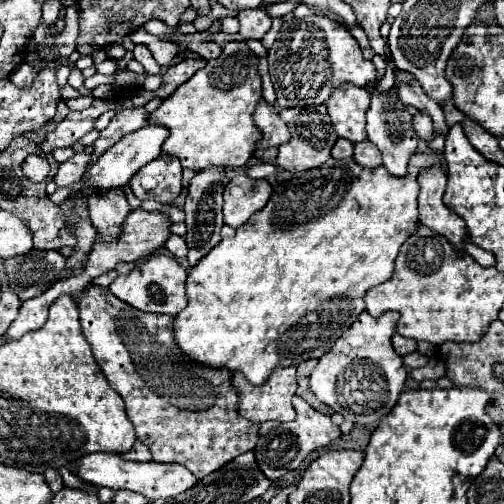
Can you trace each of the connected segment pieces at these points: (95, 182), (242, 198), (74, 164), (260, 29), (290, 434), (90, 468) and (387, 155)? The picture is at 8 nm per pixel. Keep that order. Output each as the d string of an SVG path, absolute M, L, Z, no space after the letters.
M148 122L146 126L142 126L140 130L132 132L132 134L126 134L120 142L116 142L112 148L108 148L100 158L98 162L86 172L86 178L92 186L100 186L102 190L110 188L110 186L124 186L130 182L130 178L144 166L148 164L150 160L158 158L162 154L162 144L164 140L168 138L168 130L164 130L164 126L160 124L154 124L154 122Z
M236 174L226 184L226 204L224 204L224 218L226 224L232 228L242 226L248 218L266 206L272 186L268 180L254 180L246 174Z
M78 152L74 154L70 160L62 162L56 176L54 176L54 182L58 186L72 186L74 182L78 182L84 174L84 168L86 164L90 162L90 154L84 154L84 152Z
M252 8L252 10L240 10L238 12L238 22L240 22L240 36L244 40L256 38L262 40L262 36L270 30L272 18L268 12L264 12L262 8Z
M294 396L294 406L296 406L296 420L294 422L288 422L288 424L280 424L276 430L270 430L268 434L260 436L258 438L258 444L254 448L254 454L256 454L256 460L258 460L258 466L260 470L270 478L270 480L276 480L276 478L282 478L288 470L296 470L302 466L304 458L316 450L316 448L322 448L322 446L328 446L334 438L340 436L340 428L332 424L330 416L314 410L308 402L304 402L300 396Z
M96 452L96 454L88 454L84 458L80 458L76 464L72 464L72 470L76 476L80 476L84 482L90 482L94 486L108 486L114 490L136 490L140 494L144 494L150 500L156 498L168 498L168 496L176 496L188 488L192 488L198 480L196 476L174 462L126 462L120 458L120 454L112 454L112 452Z
M372 92L372 104L370 110L366 112L366 132L368 132L368 140L374 142L384 158L384 168L392 174L392 176L406 176L408 170L408 160L412 156L412 152L416 150L416 134L412 132L410 126L412 116L404 110L404 104L400 100L392 100L386 92Z

